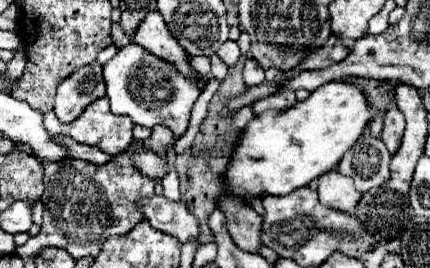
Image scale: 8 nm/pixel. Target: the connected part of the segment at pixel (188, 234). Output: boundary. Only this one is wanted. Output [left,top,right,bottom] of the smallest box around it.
[139,197,199,243]

